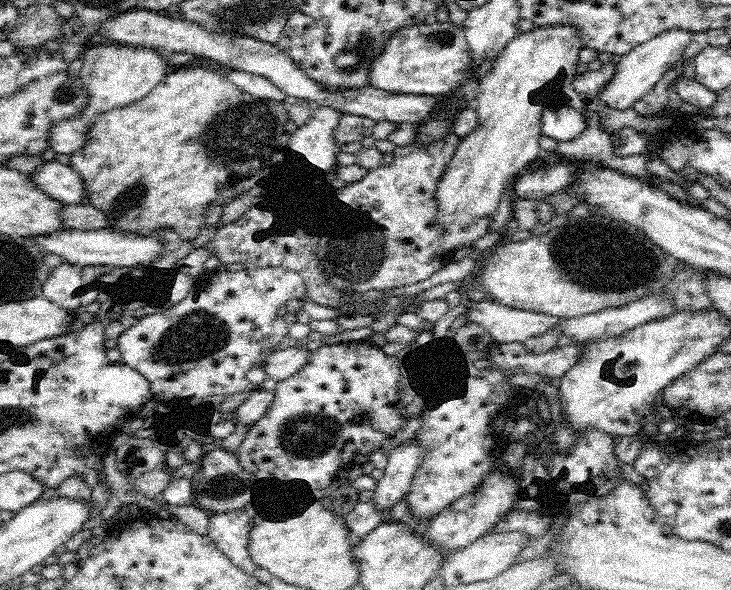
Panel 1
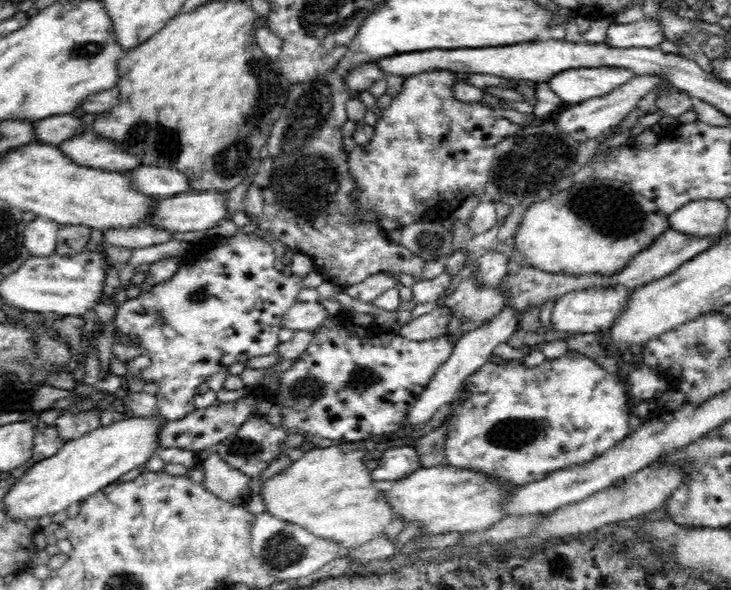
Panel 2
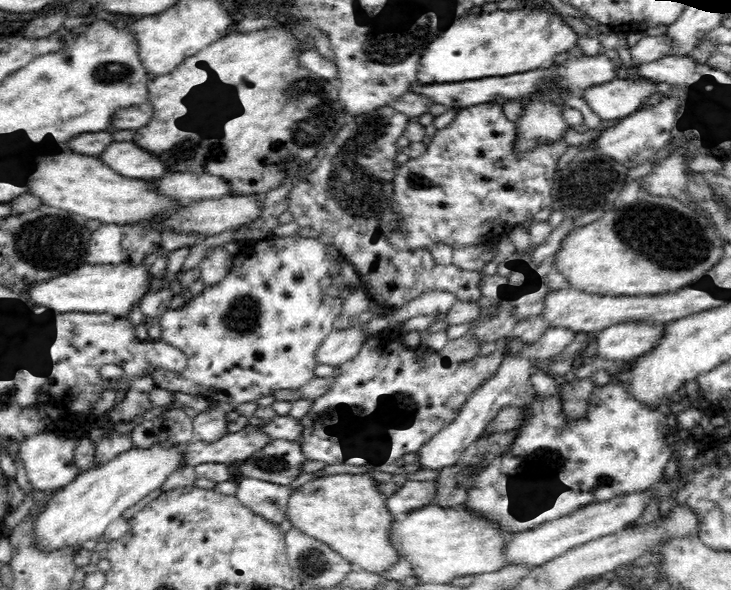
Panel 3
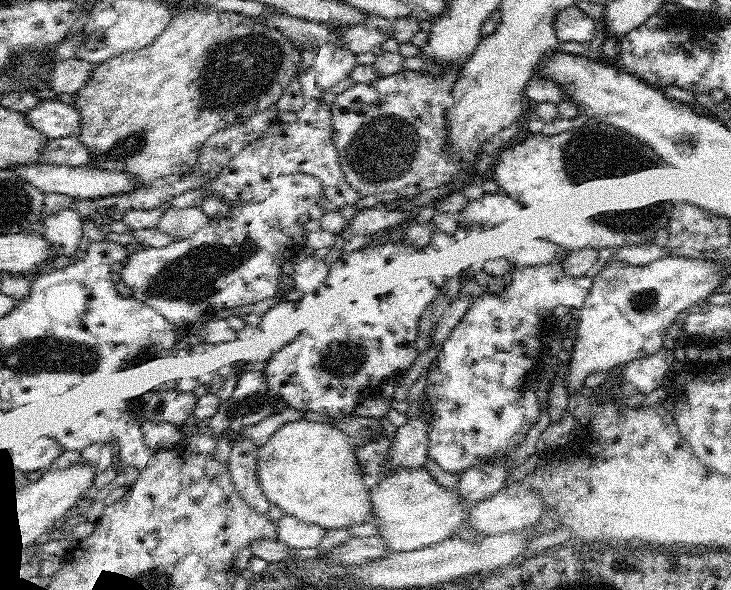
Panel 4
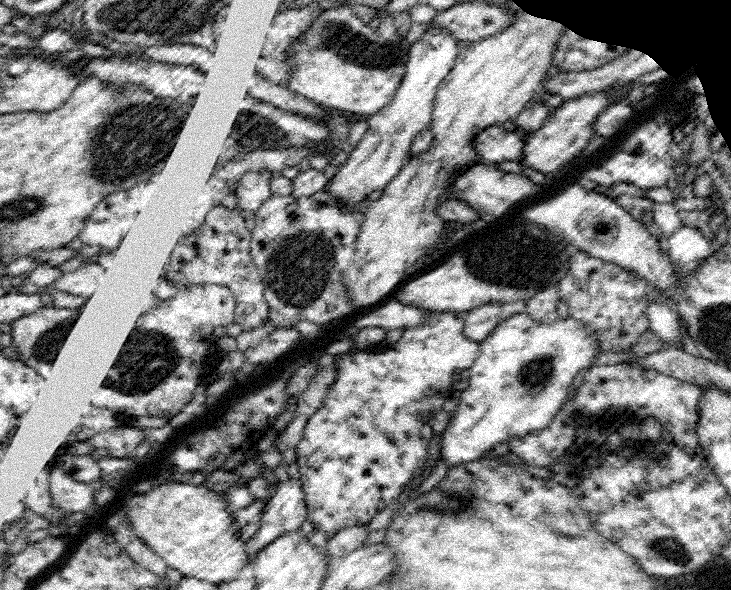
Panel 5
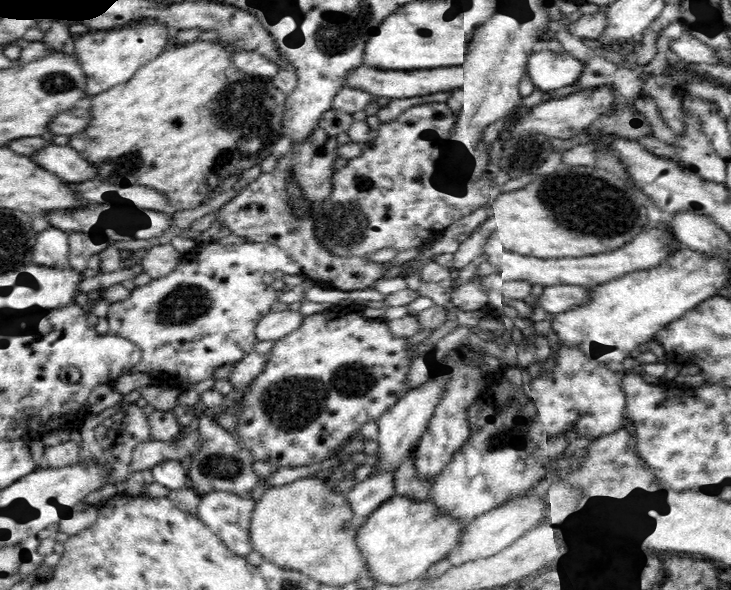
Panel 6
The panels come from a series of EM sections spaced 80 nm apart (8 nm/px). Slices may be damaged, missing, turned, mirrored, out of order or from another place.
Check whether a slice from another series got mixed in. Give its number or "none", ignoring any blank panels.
none

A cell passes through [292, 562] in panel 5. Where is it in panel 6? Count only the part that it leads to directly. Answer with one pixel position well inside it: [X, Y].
[401, 543]

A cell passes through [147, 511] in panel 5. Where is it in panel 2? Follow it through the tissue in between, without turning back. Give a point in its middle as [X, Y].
[326, 490]

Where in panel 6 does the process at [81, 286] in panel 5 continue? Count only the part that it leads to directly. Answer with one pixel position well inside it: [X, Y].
[160, 261]

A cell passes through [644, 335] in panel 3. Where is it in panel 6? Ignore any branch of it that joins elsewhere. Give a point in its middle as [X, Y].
[558, 298]

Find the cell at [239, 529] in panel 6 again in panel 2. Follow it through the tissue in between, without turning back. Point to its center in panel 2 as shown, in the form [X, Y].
[229, 484]

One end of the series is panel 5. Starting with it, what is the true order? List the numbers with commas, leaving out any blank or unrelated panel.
5, 4, 1, 6, 3, 2

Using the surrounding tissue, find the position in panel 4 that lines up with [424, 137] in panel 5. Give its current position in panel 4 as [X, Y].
[496, 19]

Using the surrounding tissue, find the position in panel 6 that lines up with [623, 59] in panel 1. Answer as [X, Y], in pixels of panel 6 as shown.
[605, 11]

